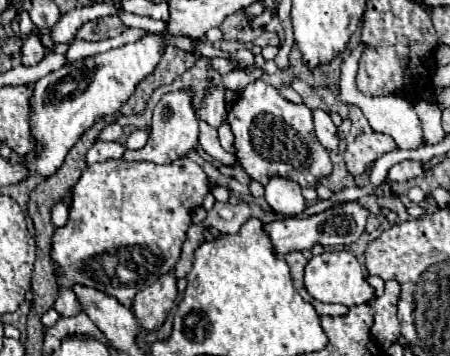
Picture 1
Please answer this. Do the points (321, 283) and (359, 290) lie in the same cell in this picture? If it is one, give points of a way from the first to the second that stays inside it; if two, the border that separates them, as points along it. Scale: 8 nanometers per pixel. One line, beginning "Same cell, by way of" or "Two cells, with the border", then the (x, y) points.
Same cell, by way of (322, 284)

